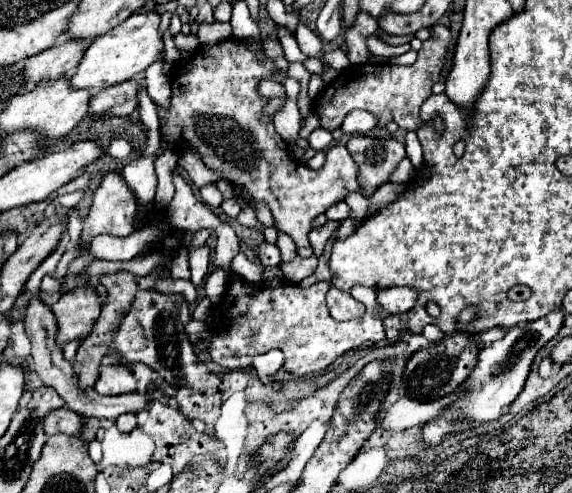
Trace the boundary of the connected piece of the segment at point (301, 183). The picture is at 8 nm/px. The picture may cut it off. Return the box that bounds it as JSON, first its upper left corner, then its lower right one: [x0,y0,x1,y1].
[157,36,361,257]

